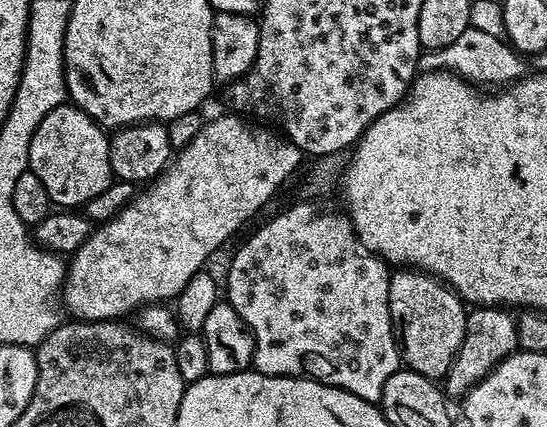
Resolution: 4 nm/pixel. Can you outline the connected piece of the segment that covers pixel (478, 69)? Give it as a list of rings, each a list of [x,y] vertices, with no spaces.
[[[469,25],[452,44],[440,50],[421,53],[419,69],[424,72],[442,70],[456,74],[477,88],[507,88],[525,77],[530,66],[503,37],[480,32],[478,28]]]

